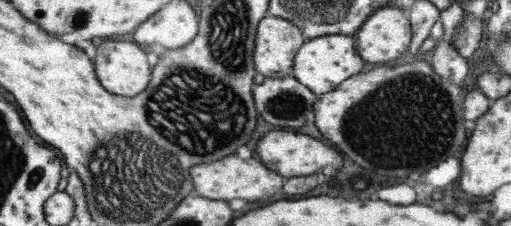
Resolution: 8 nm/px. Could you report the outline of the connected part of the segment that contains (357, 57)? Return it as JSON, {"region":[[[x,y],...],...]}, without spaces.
{"region":[[[328,35],[308,40],[298,52],[294,63],[294,77],[298,78],[318,96],[333,92],[338,85],[344,84],[350,77],[357,76],[366,65],[365,59],[358,49],[356,37],[344,35]]]}

